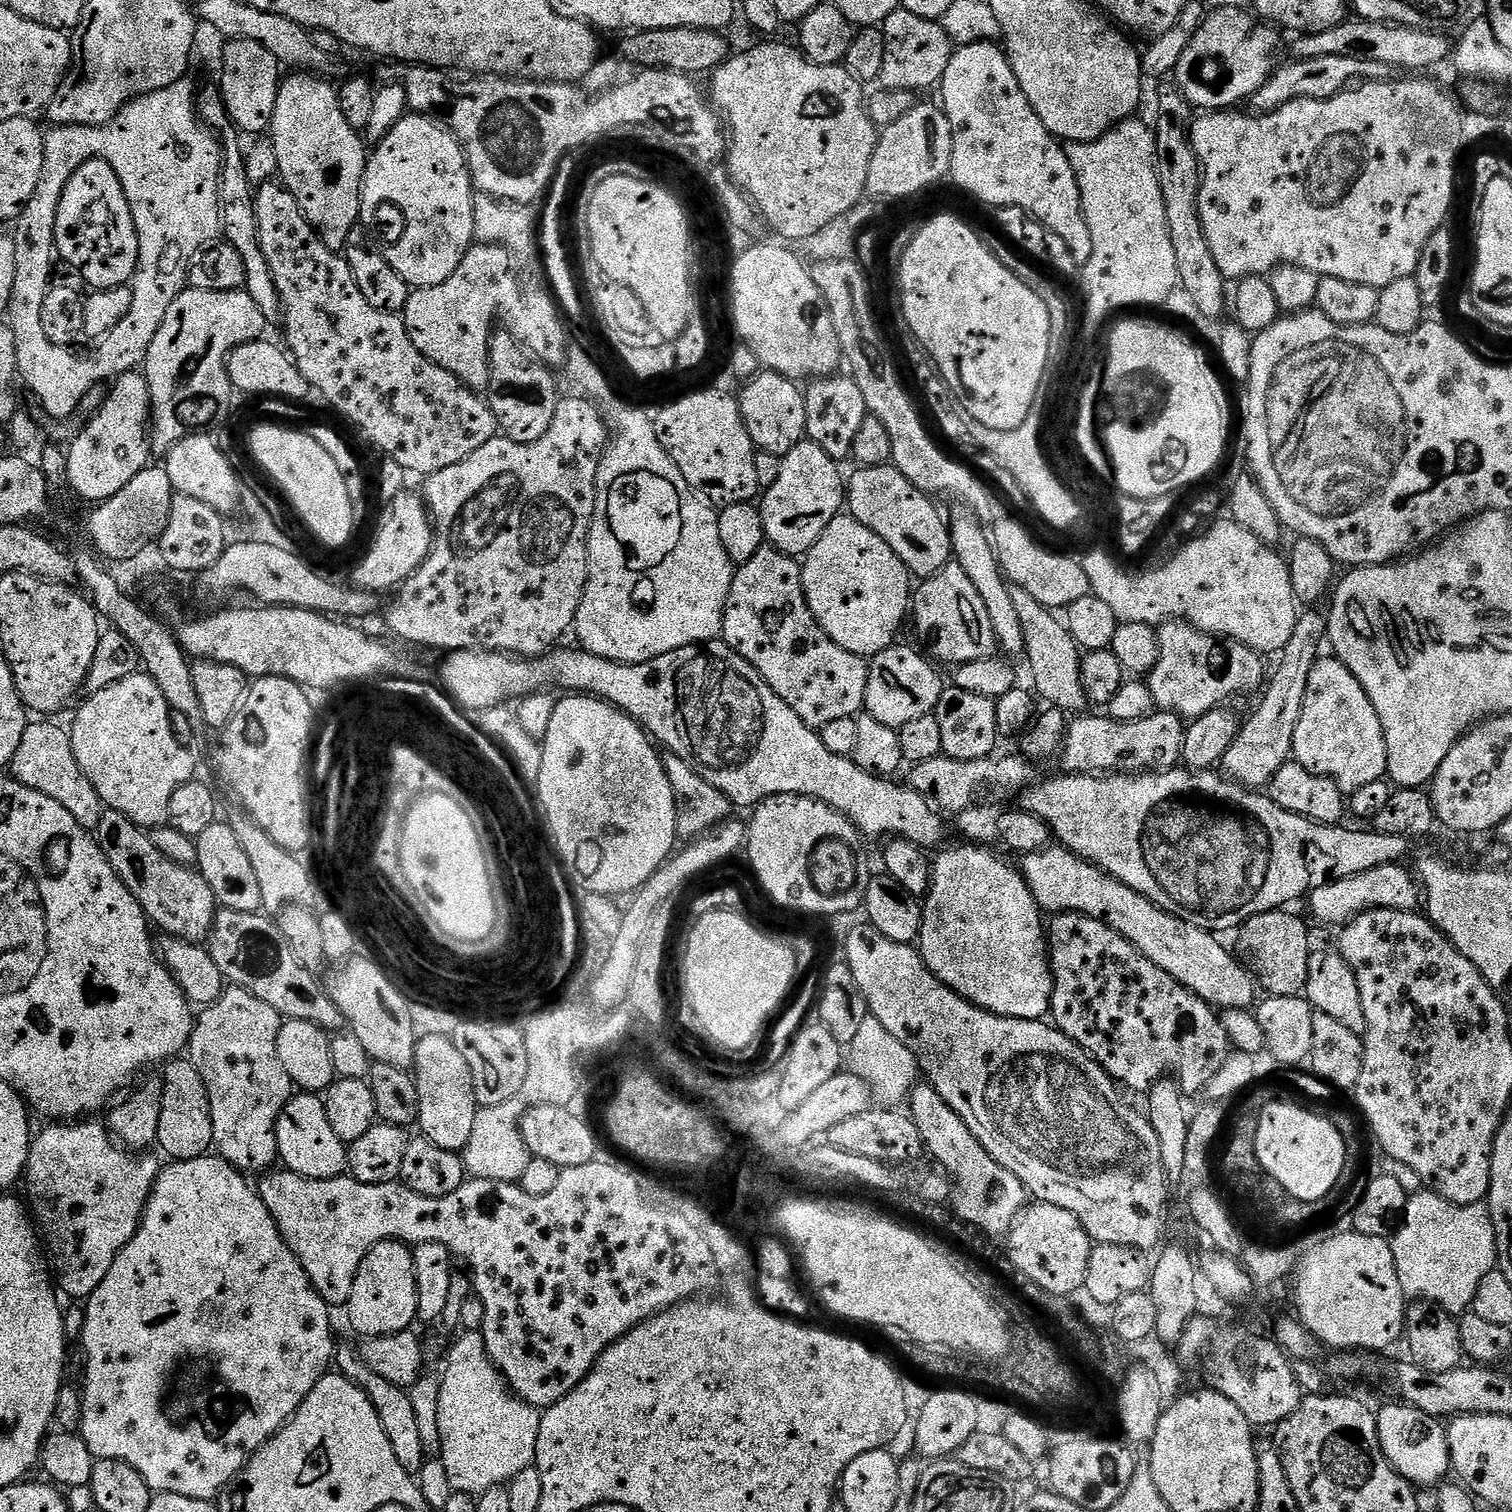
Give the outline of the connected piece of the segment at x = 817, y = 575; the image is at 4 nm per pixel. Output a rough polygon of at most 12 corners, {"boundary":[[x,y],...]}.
{"boundary":[[851,514],[803,557],[806,602],[842,650],[892,647],[914,584]]}

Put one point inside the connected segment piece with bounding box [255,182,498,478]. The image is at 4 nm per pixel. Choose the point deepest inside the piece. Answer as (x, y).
(360, 358)

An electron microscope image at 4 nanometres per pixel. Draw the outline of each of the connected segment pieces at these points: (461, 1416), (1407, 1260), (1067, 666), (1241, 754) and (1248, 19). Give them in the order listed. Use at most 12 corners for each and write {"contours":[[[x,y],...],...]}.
{"contours":[[[480,1332],[440,1376],[438,1459],[453,1492],[533,1467],[542,1412]],[[1431,1190],[1390,1243],[1409,1301],[1457,1318],[1498,1264],[1491,1211]],[[1022,586],[1008,589],[1022,618],[1035,691],[1065,714],[1090,701],[1082,650],[1067,623]],[[1320,610],[1297,615],[1260,705],[1223,771],[1267,789],[1292,756],[1310,670],[1328,635]],[[1211,9],[1176,67],[1193,109],[1235,109],[1271,78],[1281,33]]]}

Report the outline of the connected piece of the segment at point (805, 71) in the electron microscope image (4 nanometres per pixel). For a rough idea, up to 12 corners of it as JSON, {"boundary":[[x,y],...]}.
{"boundary":[[756,44],[711,73],[728,172],[785,241],[865,199],[861,81]]}

